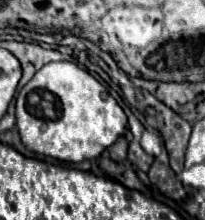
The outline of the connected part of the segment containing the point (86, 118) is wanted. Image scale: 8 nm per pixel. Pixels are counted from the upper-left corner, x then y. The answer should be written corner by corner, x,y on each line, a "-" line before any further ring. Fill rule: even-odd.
50,62
18,92
16,126
26,148
64,162
100,156
126,130
126,114
106,88
74,62

